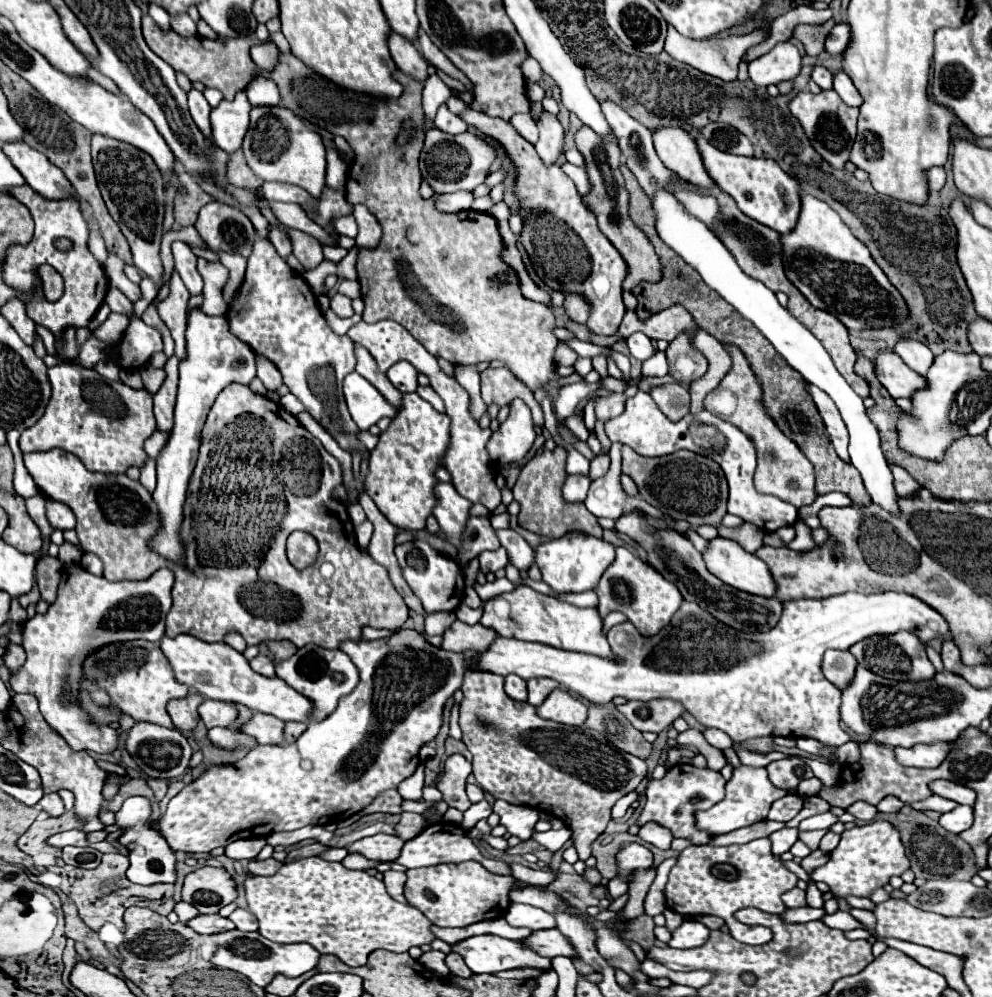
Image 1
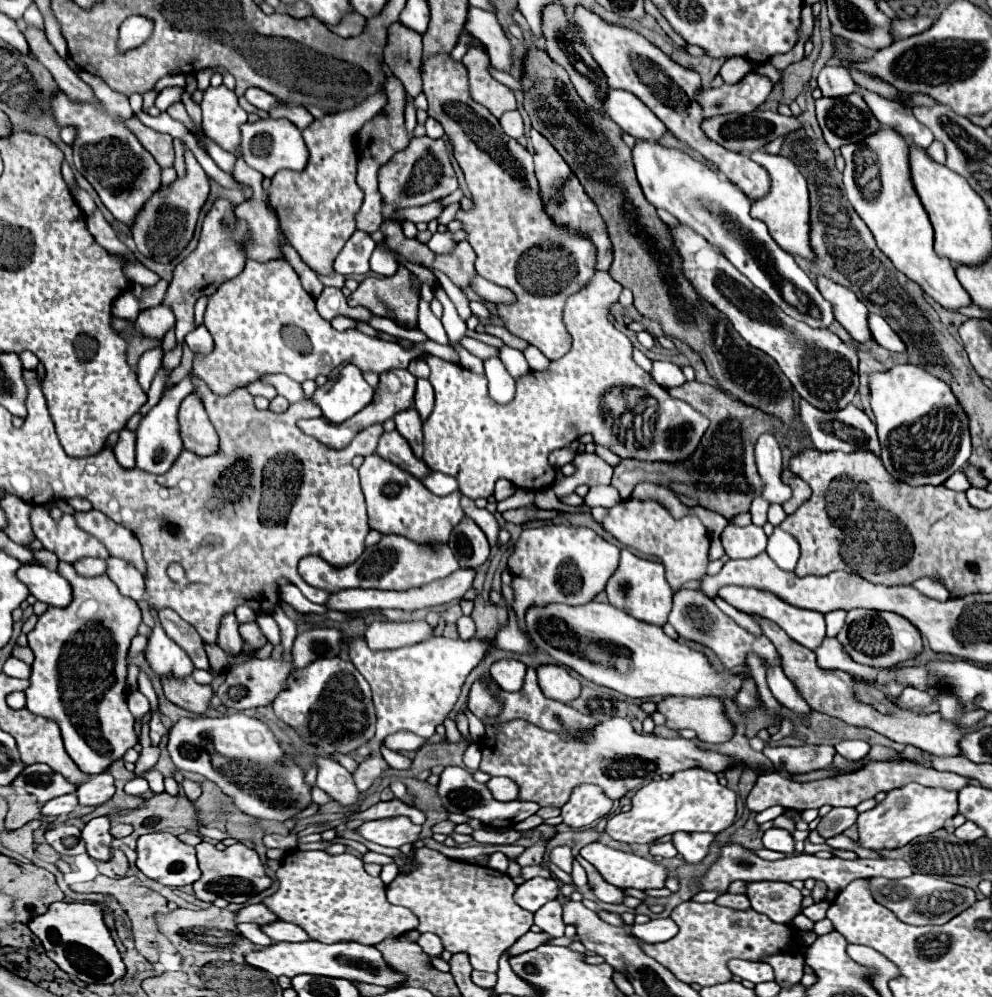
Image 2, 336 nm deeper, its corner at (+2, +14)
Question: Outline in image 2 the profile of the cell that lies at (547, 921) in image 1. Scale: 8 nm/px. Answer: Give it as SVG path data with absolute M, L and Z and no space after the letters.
M558 899L546 903L542 909L538 909L534 913L534 923L546 931L550 937L562 937L562 925L564 925L564 919L562 919L562 905Z

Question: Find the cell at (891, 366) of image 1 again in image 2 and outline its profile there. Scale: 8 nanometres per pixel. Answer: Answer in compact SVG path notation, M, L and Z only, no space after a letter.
M818 277L818 289L822 297L832 303L836 321L850 333L856 343L872 341L872 333L868 329L868 307L858 301L852 291L826 277Z

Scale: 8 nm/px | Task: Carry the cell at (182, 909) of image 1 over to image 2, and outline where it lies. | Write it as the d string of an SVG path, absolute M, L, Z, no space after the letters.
M246 905L246 907L236 911L236 923L244 923L244 921L262 925L262 923L276 921L276 915L270 913L264 905Z

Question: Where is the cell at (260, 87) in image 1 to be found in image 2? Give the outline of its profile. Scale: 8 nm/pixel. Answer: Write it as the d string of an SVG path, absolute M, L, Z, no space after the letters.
M246 89L244 97L248 99L248 103L252 103L254 107L258 107L258 109L264 109L264 111L270 111L272 107L276 107L276 105L282 105L282 103L280 103L276 97L272 97L270 93L264 93L262 89Z

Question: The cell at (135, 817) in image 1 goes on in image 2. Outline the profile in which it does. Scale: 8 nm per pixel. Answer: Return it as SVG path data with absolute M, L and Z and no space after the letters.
M148 833L142 835L138 839L136 845L136 867L150 879L168 885L168 887L182 887L182 885L190 885L200 877L200 869L196 863L196 851L194 847L178 841L178 837L174 837L172 833Z

